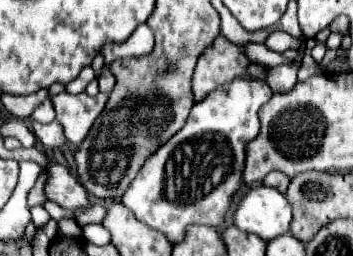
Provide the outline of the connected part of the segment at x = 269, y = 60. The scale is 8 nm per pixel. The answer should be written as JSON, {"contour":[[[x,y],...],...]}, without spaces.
{"contour":[[[243,44],[243,54],[247,54],[247,58],[255,64],[261,64],[265,68],[273,68],[273,66],[279,65],[291,65],[292,61],[287,58],[283,58],[281,53],[271,52],[265,46],[265,44]]]}

